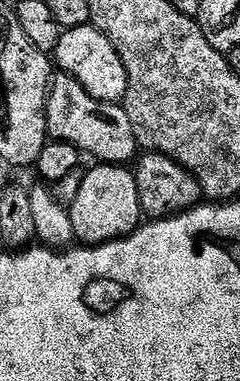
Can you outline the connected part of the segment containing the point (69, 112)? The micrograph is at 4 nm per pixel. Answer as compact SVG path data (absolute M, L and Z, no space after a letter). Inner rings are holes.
M72 74L54 75L46 118L49 122L50 137L71 142L81 149L82 153L89 155L90 152L91 155L98 156L98 161L125 166L130 163L129 159L132 161L138 155L139 128L130 116L128 107L120 103L107 104L104 100L95 99Z

